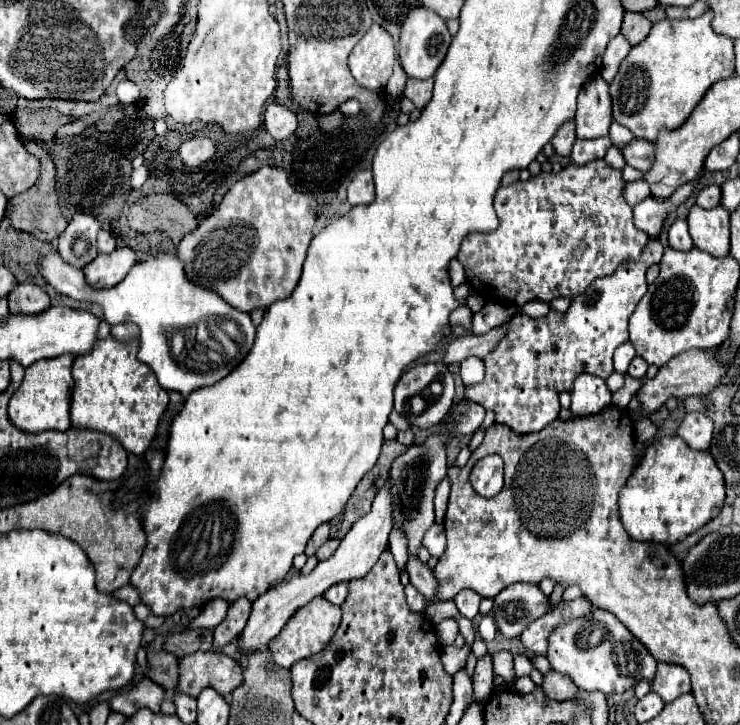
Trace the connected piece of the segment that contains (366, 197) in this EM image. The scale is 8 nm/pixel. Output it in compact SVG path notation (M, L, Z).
M368 170L358 172L348 186L348 202L352 206L358 206L358 204L370 204L372 200L374 200L372 172L368 172Z

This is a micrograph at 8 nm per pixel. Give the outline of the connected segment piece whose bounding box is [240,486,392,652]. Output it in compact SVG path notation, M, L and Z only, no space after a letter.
M384 486L378 496L374 498L372 510L362 516L352 528L350 532L342 538L338 550L328 558L318 562L318 566L308 574L308 576L294 576L290 580L284 580L280 584L276 584L274 588L270 588L266 594L262 594L254 604L252 604L252 614L250 620L240 636L240 644L244 650L252 652L258 648L264 648L278 632L280 628L286 624L286 620L304 604L308 604L314 596L324 594L330 586L338 584L338 582L350 582L354 578L360 578L364 574L370 572L370 568L376 564L376 560L380 558L380 554L388 548L388 534L392 530L392 516L390 516L390 490Z

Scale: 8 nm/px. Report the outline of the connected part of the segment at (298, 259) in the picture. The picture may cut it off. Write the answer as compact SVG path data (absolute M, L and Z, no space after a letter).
M262 166L258 172L238 180L226 192L222 202L212 210L212 214L206 216L194 232L186 234L180 240L176 256L184 262L184 272L192 284L210 288L232 308L242 312L256 308L266 310L272 302L290 296L300 280L306 250L312 240L316 206L318 202L314 196L302 194L292 188L292 184L288 182L288 172L284 168Z

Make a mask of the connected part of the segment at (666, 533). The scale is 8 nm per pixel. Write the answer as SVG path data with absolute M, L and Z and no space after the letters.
M680 436L654 440L620 492L620 520L634 540L652 540L666 546L716 518L724 504L724 476L704 450L690 450Z

